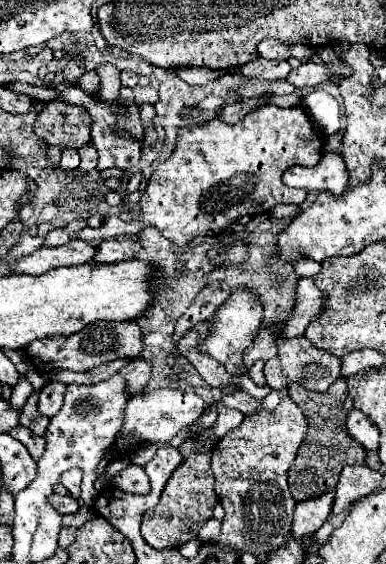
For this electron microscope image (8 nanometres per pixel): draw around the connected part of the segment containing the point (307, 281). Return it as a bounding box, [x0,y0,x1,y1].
[261,278,323,338]

